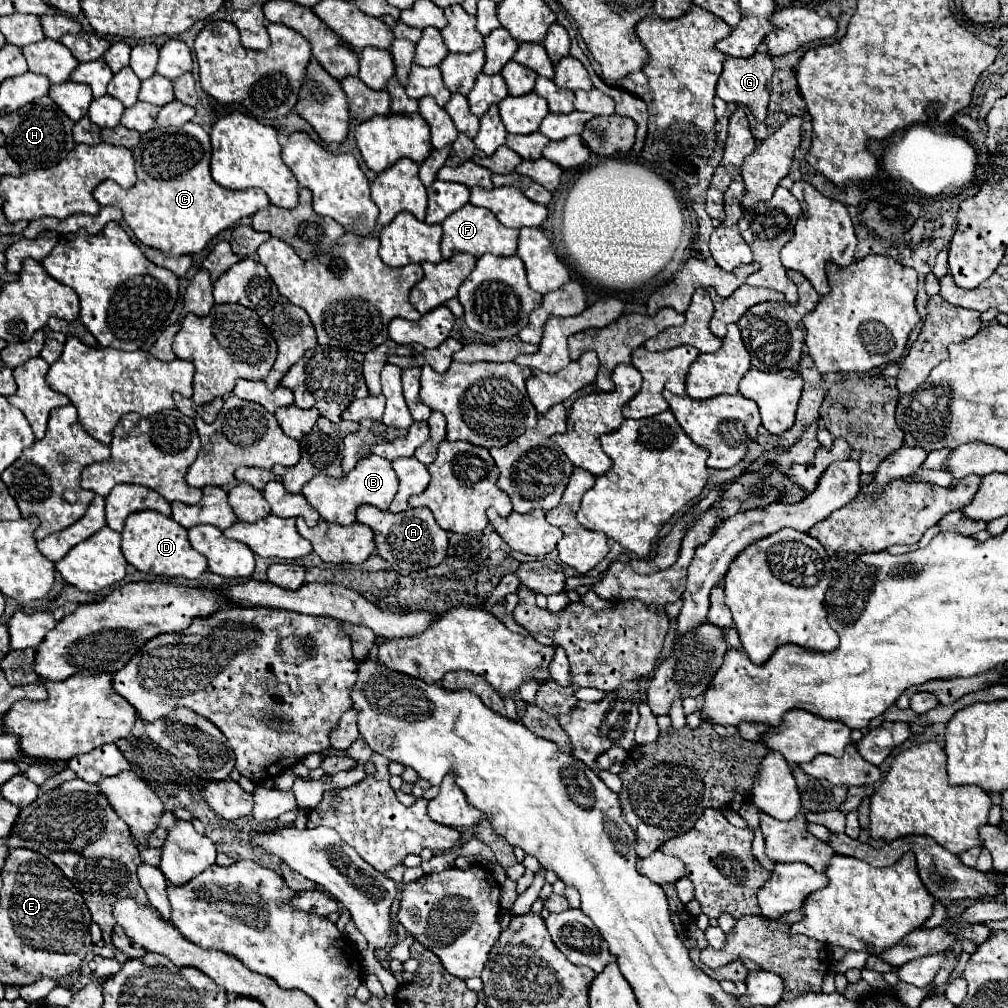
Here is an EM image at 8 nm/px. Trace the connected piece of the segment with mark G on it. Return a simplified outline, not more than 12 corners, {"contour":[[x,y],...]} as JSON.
{"contour":[[768,52],[724,60],[716,94],[744,104],[758,122],[768,112]]}

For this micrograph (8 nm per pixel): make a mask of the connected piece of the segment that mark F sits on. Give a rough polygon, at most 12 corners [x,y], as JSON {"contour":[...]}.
{"contour":[[466,204],[444,222],[442,258],[516,254],[518,230]]}

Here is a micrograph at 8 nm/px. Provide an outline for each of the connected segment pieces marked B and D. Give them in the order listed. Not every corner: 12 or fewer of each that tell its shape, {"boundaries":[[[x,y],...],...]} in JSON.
{"boundaries":[[[376,454],[342,476],[314,476],[304,498],[326,522],[354,524],[356,508],[388,510],[398,490]],[[154,510],[128,516],[122,554],[154,576],[198,578],[186,528]]]}

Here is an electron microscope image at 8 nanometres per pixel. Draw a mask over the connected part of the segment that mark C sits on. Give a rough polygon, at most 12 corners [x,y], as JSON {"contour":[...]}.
{"contour":[[194,122],[154,128],[132,150],[136,184],[96,186],[134,236],[198,254],[268,208],[258,190],[210,176]]}

